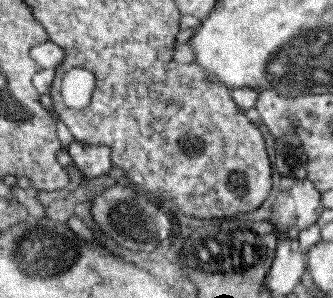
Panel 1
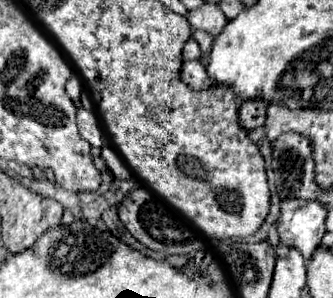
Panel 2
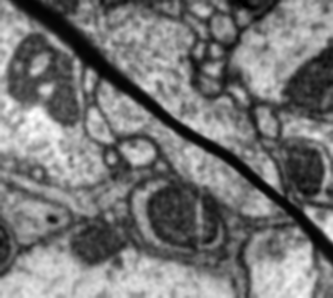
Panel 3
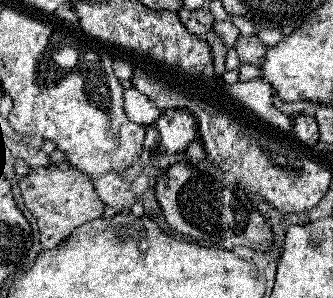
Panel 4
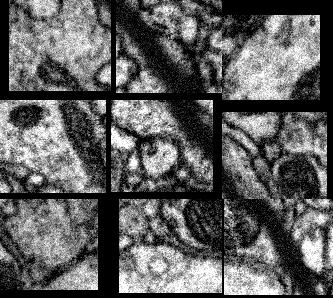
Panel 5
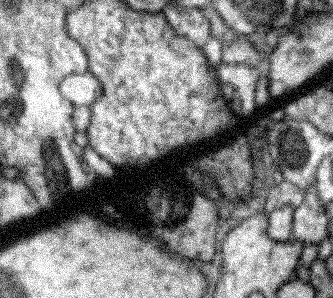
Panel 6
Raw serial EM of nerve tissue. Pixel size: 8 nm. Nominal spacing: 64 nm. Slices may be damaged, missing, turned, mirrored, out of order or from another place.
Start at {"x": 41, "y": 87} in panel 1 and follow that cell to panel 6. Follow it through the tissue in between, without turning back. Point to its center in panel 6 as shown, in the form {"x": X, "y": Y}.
{"x": 81, "y": 118}

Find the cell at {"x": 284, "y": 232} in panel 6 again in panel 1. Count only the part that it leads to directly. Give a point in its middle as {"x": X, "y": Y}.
{"x": 290, "y": 262}

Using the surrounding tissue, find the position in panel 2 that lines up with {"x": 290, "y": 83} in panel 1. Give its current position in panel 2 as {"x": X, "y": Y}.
{"x": 296, "y": 101}

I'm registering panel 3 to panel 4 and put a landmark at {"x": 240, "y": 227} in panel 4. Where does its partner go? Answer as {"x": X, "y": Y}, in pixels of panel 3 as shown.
{"x": 213, "y": 232}

